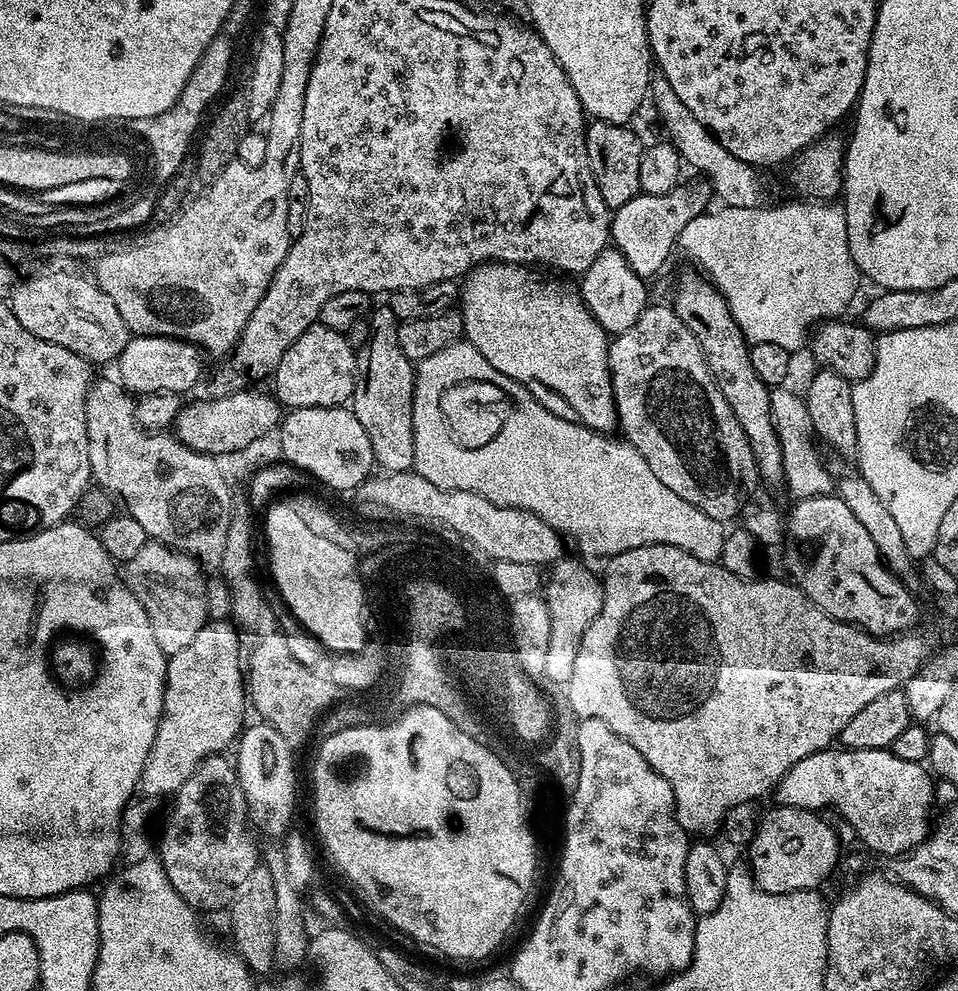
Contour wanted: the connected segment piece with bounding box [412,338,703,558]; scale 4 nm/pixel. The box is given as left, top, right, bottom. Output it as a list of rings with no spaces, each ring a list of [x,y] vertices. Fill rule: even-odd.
[[[463,338],[456,340],[442,350],[438,350],[438,354],[430,354],[430,358],[419,361],[415,365],[415,370],[414,406],[412,407],[412,413],[414,414],[414,471],[422,478],[426,478],[426,482],[434,482],[434,486],[445,488],[451,492],[454,490],[466,490],[474,494],[482,494],[482,498],[486,498],[498,506],[521,508],[527,512],[533,512],[536,516],[542,518],[542,522],[546,522],[555,532],[560,533],[565,541],[571,544],[572,540],[573,546],[581,552],[577,553],[584,558],[589,558],[588,556],[611,558],[622,554],[626,550],[634,550],[638,546],[650,546],[651,544],[678,546],[679,549],[686,550],[687,553],[700,558],[700,514],[703,511],[698,510],[692,503],[686,502],[684,498],[678,497],[678,494],[675,494],[674,490],[669,490],[656,477],[654,470],[650,470],[650,466],[646,466],[646,458],[642,458],[642,454],[638,454],[638,450],[634,450],[634,446],[629,444],[627,440],[623,438],[615,440],[615,435],[595,432],[581,424],[566,422],[566,418],[558,418],[558,414],[550,414],[550,410],[546,410],[546,406],[542,406],[542,402],[538,402],[534,398],[534,394],[530,394],[530,390],[526,390],[526,386],[522,386],[514,378],[506,378],[506,374],[502,374],[502,370],[494,370],[494,366],[490,366],[490,362],[486,362],[486,358],[482,358],[482,354],[478,354],[476,347],[473,344],[469,344]],[[466,380],[478,380],[481,384],[489,385],[501,393],[504,391],[512,399],[512,413],[507,413],[504,416],[502,430],[498,430],[496,437],[490,442],[486,442],[486,446],[482,446],[481,448],[459,448],[453,442],[452,437],[448,435],[448,426],[444,423],[444,415],[442,414],[442,406],[440,405],[442,394],[447,388],[455,384],[463,384]]]

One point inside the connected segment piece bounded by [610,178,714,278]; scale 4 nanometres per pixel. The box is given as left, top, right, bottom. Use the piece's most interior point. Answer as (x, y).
(646, 231)

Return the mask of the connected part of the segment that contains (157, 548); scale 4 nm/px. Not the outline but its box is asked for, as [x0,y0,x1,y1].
[122,542,208,657]

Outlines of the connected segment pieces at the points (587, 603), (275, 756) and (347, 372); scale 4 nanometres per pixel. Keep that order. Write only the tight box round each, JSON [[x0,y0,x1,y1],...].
[[542,558,604,686],[235,723,296,838],[274,324,358,409]]

